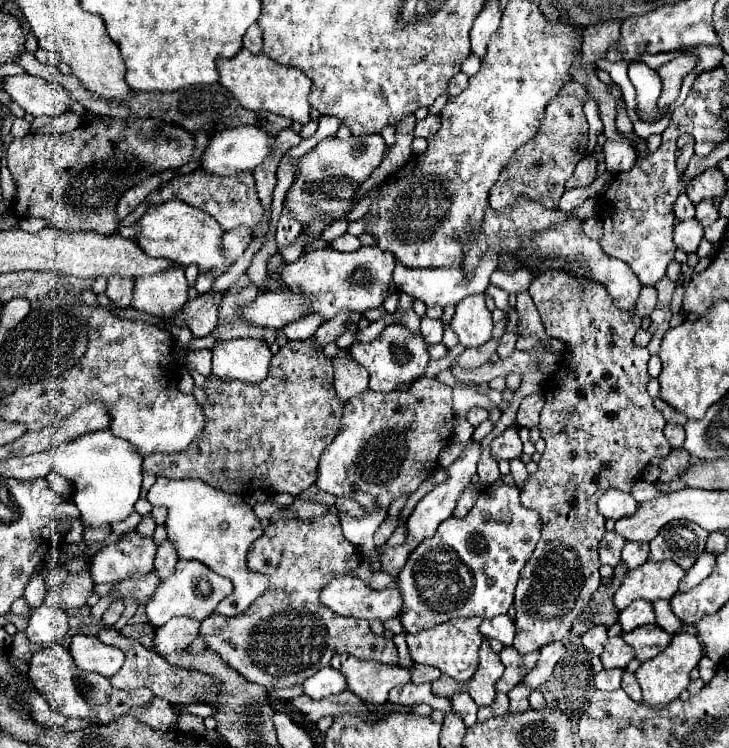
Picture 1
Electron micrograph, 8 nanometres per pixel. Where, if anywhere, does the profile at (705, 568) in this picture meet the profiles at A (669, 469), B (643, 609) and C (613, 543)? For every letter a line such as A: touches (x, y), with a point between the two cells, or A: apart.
A: apart
B: apart
C: apart

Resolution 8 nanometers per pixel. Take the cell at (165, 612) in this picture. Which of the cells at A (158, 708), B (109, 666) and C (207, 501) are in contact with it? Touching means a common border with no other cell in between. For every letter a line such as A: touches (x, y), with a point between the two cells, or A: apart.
A: apart
B: apart
C: touches (215, 573)

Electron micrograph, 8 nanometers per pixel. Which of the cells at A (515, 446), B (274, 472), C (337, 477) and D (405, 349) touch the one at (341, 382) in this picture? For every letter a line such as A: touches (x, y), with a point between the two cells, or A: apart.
A: apart
B: touches (333, 383)
C: touches (356, 397)
D: touches (361, 367)

